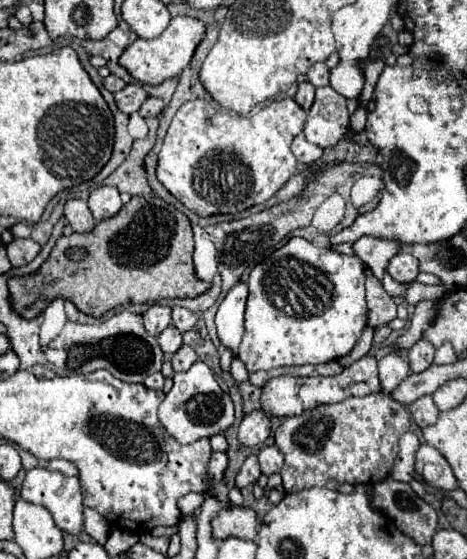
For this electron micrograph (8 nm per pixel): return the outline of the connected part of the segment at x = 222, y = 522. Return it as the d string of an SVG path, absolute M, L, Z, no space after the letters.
M223 506L213 518L213 538L257 538L257 512L249 506Z

